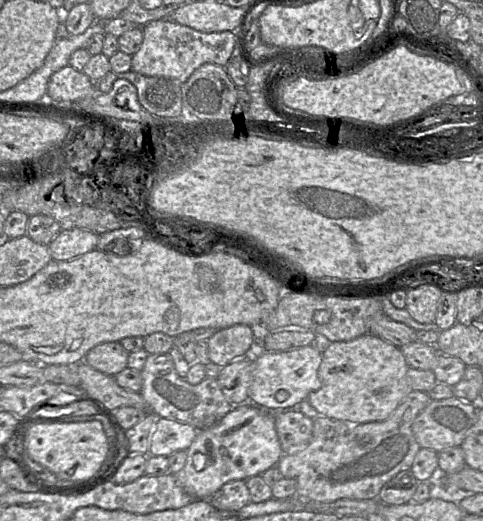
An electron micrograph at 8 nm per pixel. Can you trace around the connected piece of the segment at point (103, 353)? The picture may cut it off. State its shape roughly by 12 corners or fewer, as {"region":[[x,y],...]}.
{"region":[[120,342],[93,347],[84,361],[115,376],[127,367]]}

